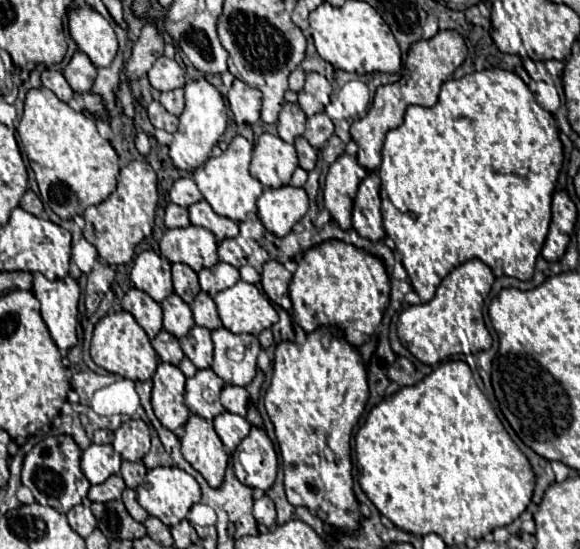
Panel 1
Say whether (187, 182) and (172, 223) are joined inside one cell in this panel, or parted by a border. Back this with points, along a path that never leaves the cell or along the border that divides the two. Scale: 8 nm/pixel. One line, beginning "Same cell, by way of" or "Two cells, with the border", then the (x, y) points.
Two cells, with the border (168, 201), (175, 203), (175, 205), (179, 205), (179, 207), (183, 207), (183, 209), (189, 210)

